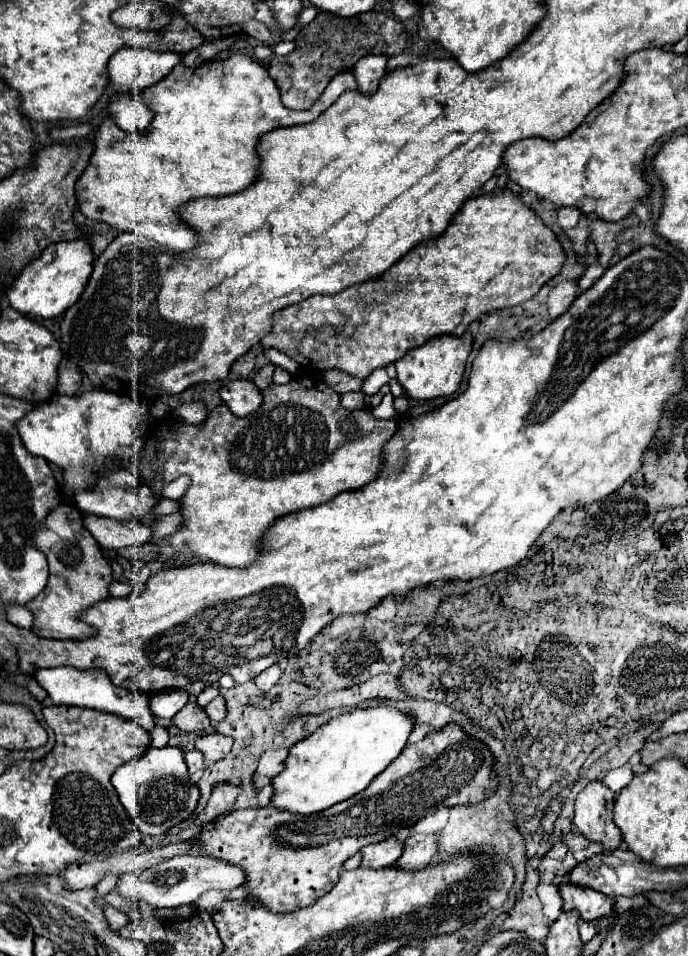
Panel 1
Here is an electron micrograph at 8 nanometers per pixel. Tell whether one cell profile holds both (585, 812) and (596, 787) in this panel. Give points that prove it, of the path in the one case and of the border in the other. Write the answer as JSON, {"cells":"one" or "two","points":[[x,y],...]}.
{"cells":"one","points":[[591,818]]}

